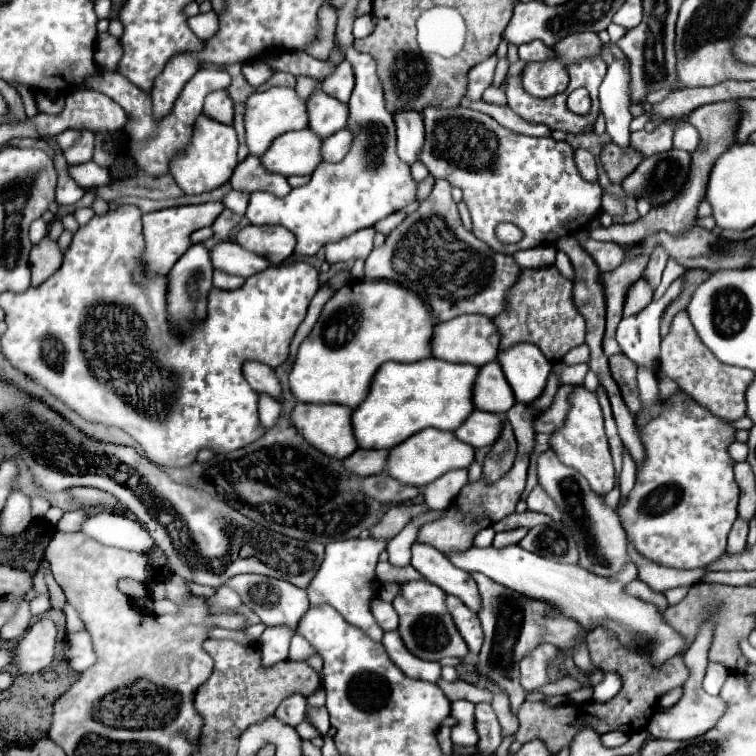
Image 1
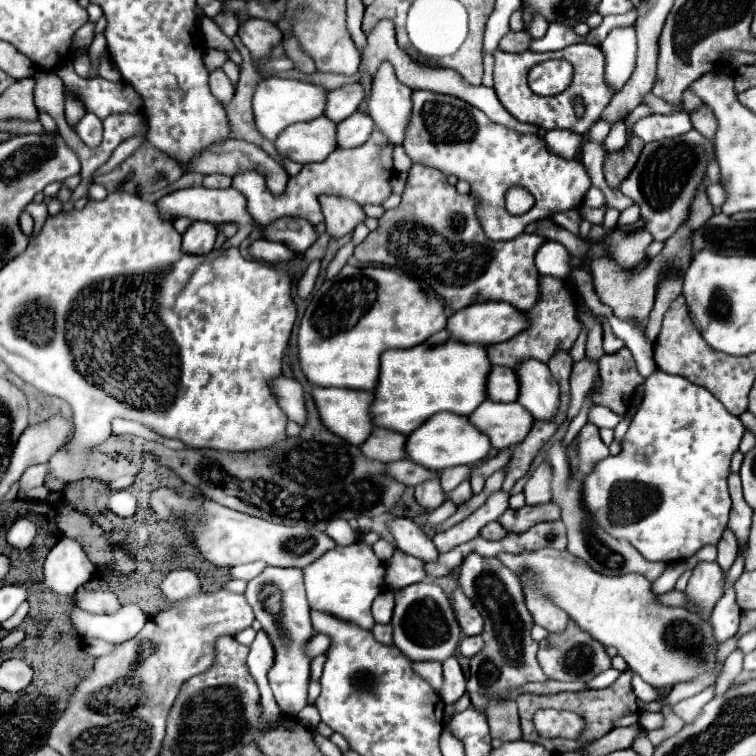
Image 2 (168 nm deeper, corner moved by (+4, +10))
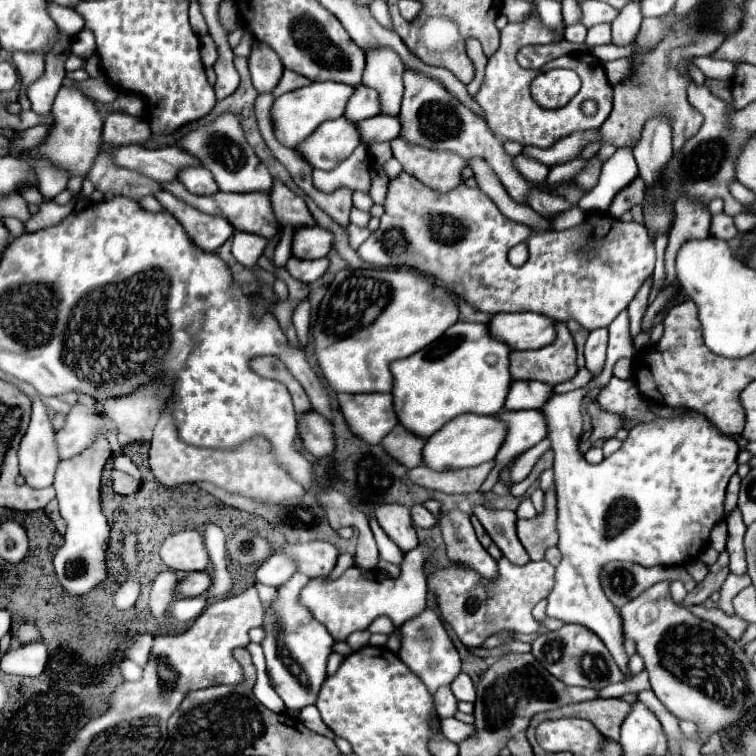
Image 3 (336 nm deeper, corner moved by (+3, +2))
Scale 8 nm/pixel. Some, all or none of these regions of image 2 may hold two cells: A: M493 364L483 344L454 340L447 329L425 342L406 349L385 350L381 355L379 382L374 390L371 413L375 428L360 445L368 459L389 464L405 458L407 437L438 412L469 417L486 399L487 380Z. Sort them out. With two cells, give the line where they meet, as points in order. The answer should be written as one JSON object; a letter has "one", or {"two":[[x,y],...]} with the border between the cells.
{"A":{"two":[[375,427],[390,428],[407,436]]}}

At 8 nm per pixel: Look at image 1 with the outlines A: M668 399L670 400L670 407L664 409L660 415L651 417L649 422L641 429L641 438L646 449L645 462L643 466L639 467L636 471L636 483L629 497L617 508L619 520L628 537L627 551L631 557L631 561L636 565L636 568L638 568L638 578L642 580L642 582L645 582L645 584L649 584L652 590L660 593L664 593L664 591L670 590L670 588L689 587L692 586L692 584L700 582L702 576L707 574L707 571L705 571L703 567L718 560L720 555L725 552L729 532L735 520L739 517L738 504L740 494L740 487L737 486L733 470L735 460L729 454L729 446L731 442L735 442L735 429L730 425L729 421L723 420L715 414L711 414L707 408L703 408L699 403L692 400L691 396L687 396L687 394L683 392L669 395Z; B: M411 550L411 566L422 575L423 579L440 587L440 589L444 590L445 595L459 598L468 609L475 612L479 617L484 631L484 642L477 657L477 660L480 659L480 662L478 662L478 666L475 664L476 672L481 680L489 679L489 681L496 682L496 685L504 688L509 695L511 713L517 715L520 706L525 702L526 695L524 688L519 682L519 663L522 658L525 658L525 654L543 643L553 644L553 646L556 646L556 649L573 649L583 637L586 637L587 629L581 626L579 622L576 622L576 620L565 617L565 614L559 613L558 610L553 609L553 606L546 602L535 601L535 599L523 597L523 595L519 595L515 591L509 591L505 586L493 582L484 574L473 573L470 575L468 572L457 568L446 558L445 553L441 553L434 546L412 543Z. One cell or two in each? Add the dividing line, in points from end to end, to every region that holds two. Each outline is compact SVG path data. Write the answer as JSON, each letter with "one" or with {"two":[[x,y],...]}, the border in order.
{"A":{"two":[[628,538],[643,555],[657,563],[677,568],[702,568]]},"B":{"two":[[471,575],[480,597],[478,614]]}}

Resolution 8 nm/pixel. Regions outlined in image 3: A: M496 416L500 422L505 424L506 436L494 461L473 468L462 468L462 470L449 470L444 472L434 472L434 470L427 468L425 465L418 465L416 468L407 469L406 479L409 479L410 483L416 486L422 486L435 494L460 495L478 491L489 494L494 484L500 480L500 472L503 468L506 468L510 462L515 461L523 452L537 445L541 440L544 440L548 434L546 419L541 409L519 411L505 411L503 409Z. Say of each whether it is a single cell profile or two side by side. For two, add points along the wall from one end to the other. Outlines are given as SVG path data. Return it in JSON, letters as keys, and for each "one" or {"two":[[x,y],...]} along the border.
{"A":{"two":[[495,460],[485,481],[480,486],[480,490]]}}

